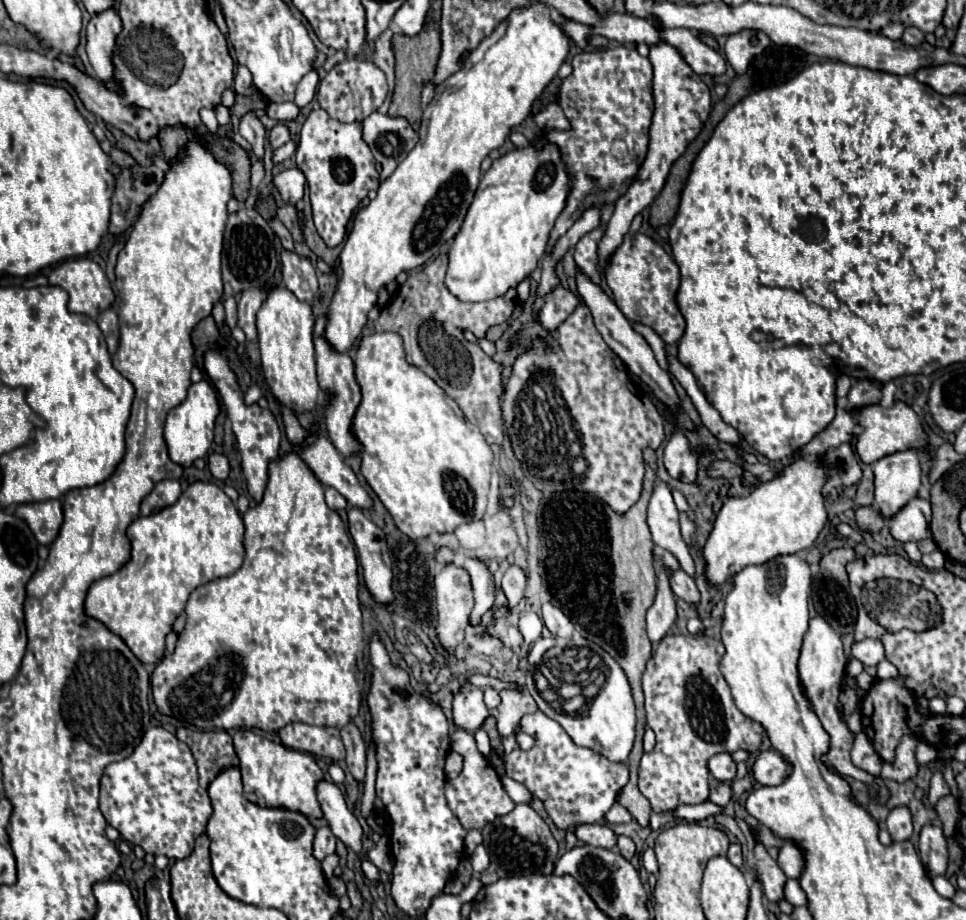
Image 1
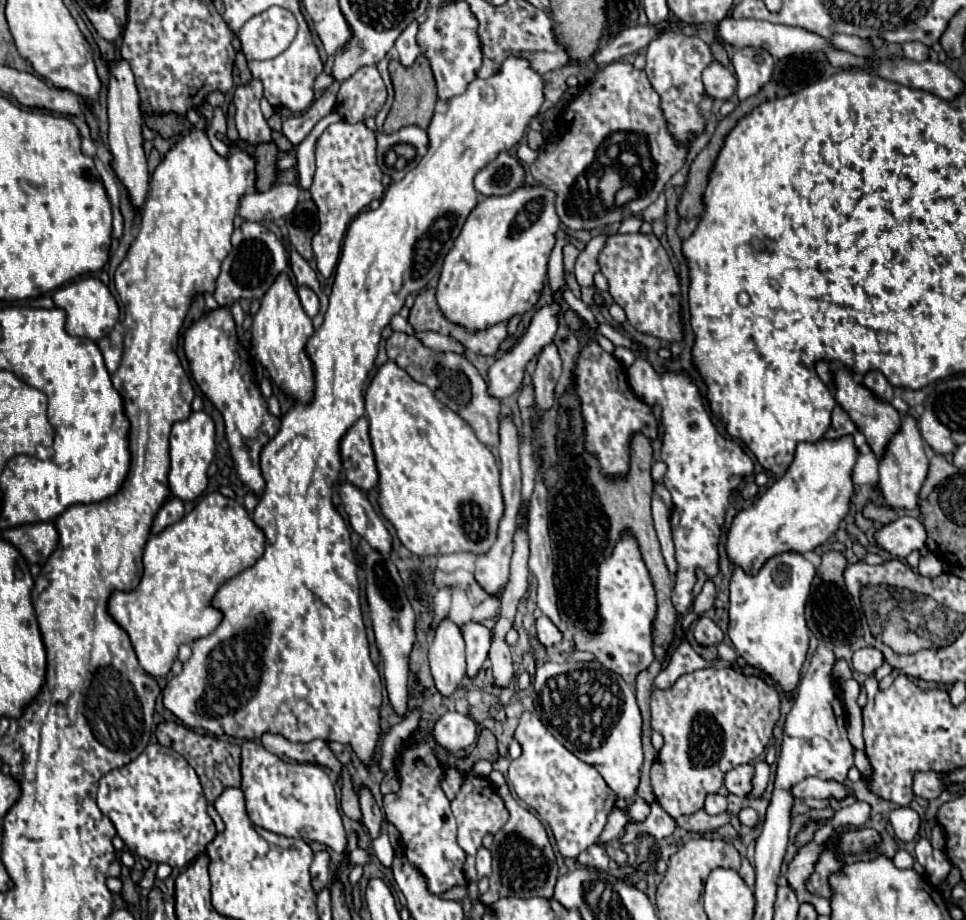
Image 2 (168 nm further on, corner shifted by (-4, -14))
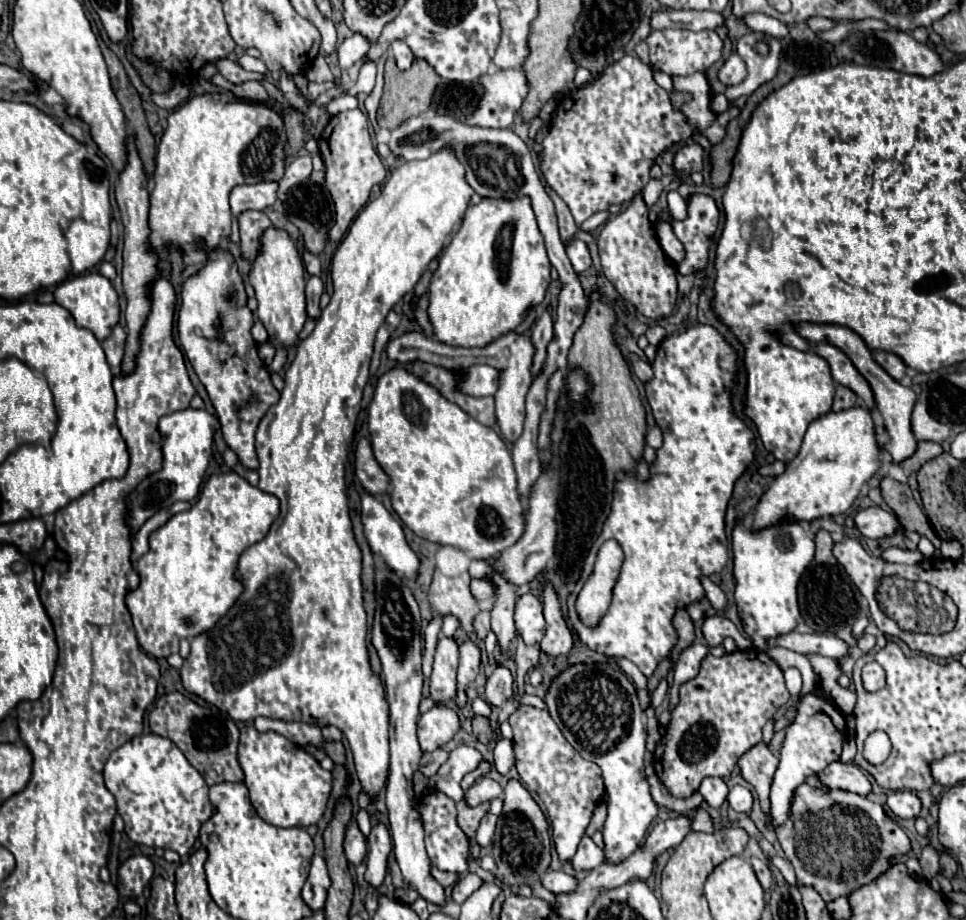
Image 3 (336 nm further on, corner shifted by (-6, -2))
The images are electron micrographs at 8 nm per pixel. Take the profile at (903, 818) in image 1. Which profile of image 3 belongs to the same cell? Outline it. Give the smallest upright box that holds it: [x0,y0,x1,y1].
[886,790,920,818]

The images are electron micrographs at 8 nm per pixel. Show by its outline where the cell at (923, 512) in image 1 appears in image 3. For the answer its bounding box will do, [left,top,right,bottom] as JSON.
[854,506,900,540]

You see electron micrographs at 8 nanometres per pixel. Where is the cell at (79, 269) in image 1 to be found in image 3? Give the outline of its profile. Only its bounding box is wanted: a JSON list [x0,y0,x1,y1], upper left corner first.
[54,272,120,342]

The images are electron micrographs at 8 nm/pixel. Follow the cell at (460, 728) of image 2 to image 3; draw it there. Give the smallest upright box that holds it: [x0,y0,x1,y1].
[418,706,460,752]

